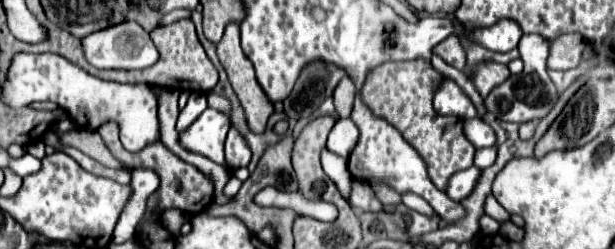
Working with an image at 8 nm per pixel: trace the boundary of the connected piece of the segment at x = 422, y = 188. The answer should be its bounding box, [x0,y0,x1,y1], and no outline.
[347,96,465,228]

